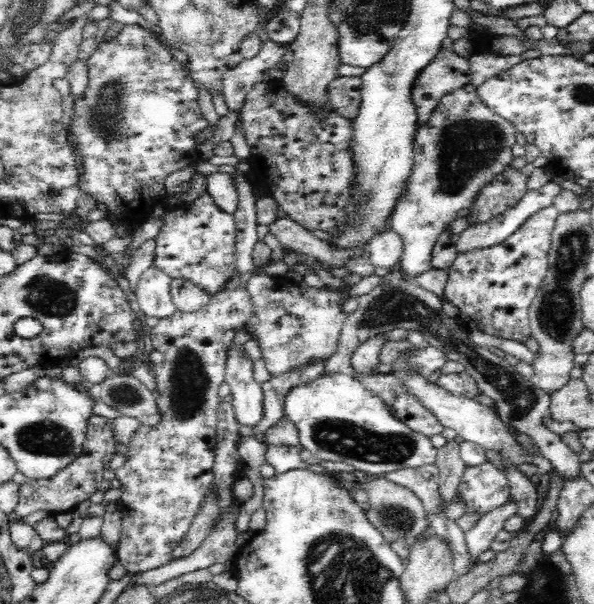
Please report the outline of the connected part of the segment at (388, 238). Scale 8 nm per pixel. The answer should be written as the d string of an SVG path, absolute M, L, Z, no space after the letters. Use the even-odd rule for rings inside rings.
M392 230L375 235L367 244L368 260L373 267L391 269L400 262L404 247L402 238Z

